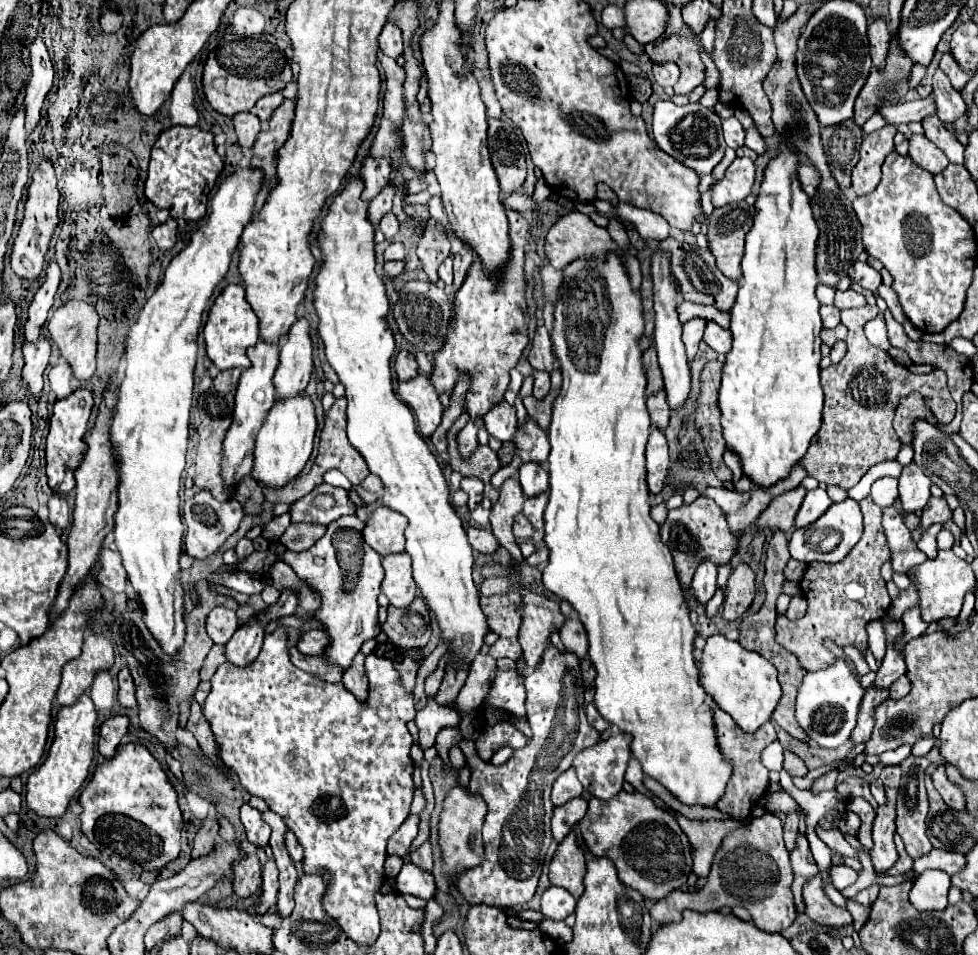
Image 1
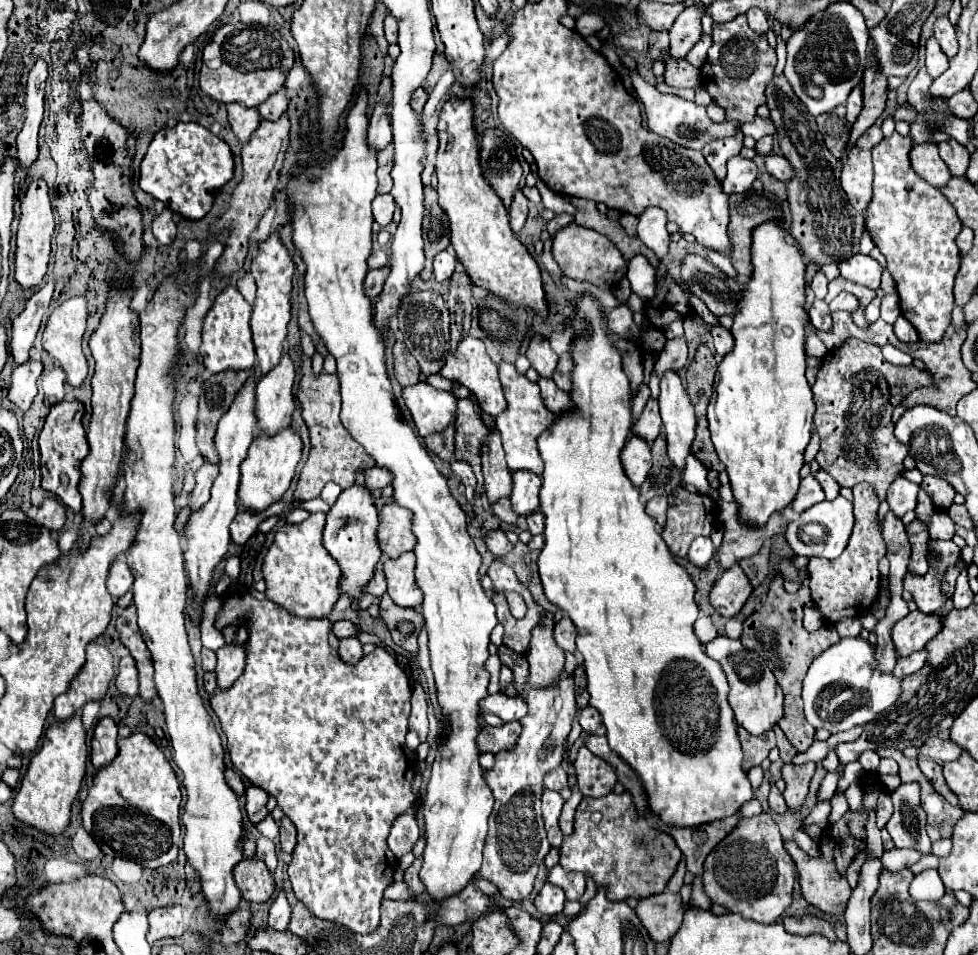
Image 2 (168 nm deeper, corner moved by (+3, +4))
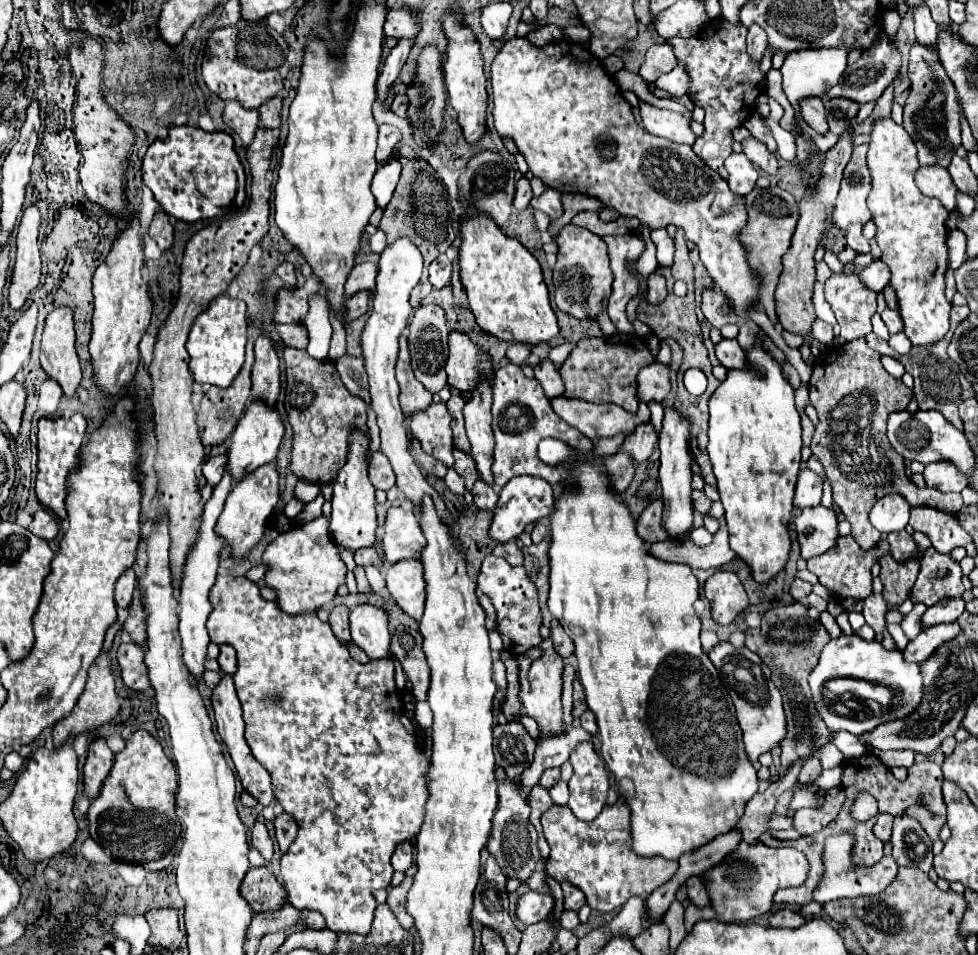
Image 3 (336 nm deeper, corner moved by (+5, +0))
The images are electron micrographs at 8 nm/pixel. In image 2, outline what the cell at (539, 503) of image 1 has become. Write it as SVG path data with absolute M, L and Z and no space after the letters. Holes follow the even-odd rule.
M541 510L533 512L527 516L527 524L529 524L529 530L531 534L543 534L543 528L545 528L545 516Z

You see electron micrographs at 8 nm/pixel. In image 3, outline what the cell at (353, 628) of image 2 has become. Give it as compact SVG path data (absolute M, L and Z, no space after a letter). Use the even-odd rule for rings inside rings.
M371 604L357 606L351 616L351 638L353 642L367 652L369 658L387 658L389 652L389 630L387 630L387 614L381 608Z

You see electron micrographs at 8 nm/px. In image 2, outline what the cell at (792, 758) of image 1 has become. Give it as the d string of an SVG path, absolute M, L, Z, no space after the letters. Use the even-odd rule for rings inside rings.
M807 762L801 766L793 766L793 764L783 764L783 780L785 780L785 792L783 798L787 802L789 808L799 810L799 806L803 804L807 790L809 790L809 780L813 778L817 764L815 762Z

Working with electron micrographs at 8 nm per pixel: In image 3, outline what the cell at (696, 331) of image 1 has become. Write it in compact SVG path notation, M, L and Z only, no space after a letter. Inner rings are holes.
M655 360L651 366L645 366L637 376L639 400L643 400L643 402L649 402L649 400L663 402L665 396L671 390L669 374L671 374L669 364L661 364L661 362Z

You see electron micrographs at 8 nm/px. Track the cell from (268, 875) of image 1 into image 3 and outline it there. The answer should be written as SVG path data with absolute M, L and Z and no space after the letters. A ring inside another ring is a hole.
M257 822L251 836L253 836L251 842L253 842L253 846L259 850L259 854L261 854L267 862L271 862L271 858L273 858L273 840L271 840L265 824Z

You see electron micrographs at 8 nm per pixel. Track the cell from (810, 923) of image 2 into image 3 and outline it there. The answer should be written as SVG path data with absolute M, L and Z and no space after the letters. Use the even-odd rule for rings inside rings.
M779 910L777 914L771 916L769 922L773 928L797 928L797 926L803 926L805 918L793 910Z

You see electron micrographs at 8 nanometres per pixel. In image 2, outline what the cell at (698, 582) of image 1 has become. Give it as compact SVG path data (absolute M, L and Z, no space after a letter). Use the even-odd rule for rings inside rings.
M695 538L695 542L691 544L689 548L689 560L695 564L695 566L707 566L707 562L713 558L713 542L711 538Z

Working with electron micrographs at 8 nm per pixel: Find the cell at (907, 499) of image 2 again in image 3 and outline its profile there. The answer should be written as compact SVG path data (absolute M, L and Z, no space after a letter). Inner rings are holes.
M889 494L873 506L869 520L881 534L889 534L907 526L909 510L911 506L901 494Z

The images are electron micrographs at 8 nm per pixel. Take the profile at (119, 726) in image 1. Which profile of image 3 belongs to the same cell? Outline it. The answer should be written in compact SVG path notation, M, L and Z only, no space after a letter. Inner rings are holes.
M95 738L87 752L87 762L83 766L83 778L85 778L85 796L95 798L99 794L99 788L113 766L113 752L107 748L103 738Z

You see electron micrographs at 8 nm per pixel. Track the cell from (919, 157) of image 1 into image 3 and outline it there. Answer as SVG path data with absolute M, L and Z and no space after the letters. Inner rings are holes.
M919 166L917 174L915 174L915 182L917 182L917 188L923 194L939 198L941 204L947 210L955 210L957 208L957 202L955 202L957 188L953 186L953 180L951 180L947 168L941 168L941 166Z

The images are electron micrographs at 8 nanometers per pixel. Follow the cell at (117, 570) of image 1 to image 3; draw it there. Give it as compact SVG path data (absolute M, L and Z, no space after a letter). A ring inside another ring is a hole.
M127 568L121 574L121 578L117 580L117 584L115 584L115 604L117 604L119 610L129 606L133 592L135 592L135 582L137 582L137 576L135 576L133 568Z

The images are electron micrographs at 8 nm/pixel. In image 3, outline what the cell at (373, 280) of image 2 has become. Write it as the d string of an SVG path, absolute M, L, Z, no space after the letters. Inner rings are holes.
M361 290L361 292L353 294L353 296L349 296L349 300L345 304L345 306L349 306L347 314L345 314L345 322L351 322L351 320L355 320L355 318L359 318L359 316L363 316L367 312L369 296L371 296L371 290Z

